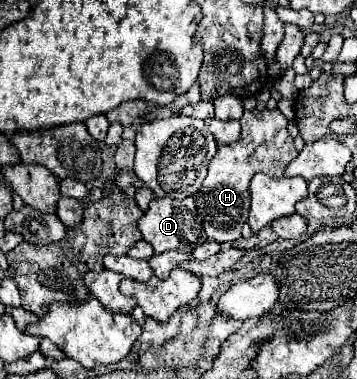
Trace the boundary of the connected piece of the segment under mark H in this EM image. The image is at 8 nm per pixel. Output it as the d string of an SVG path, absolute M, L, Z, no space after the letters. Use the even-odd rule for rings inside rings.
M252 109L246 111L240 119L242 133L240 139L228 145L218 147L216 157L208 165L208 175L204 185L194 195L198 213L204 223L204 231L210 241L220 245L230 245L240 239L240 229L248 221L248 183L256 173L266 173L270 177L282 177L286 165L298 155L294 141L286 129L288 121L280 109Z

